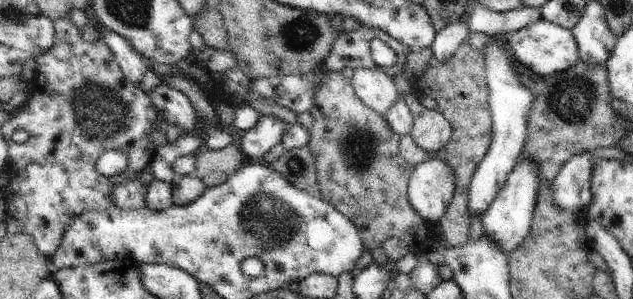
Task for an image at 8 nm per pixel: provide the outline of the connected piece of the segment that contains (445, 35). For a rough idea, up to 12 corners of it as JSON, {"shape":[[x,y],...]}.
{"shape":[[466,19],[436,33],[432,65],[445,63],[467,40]]}

